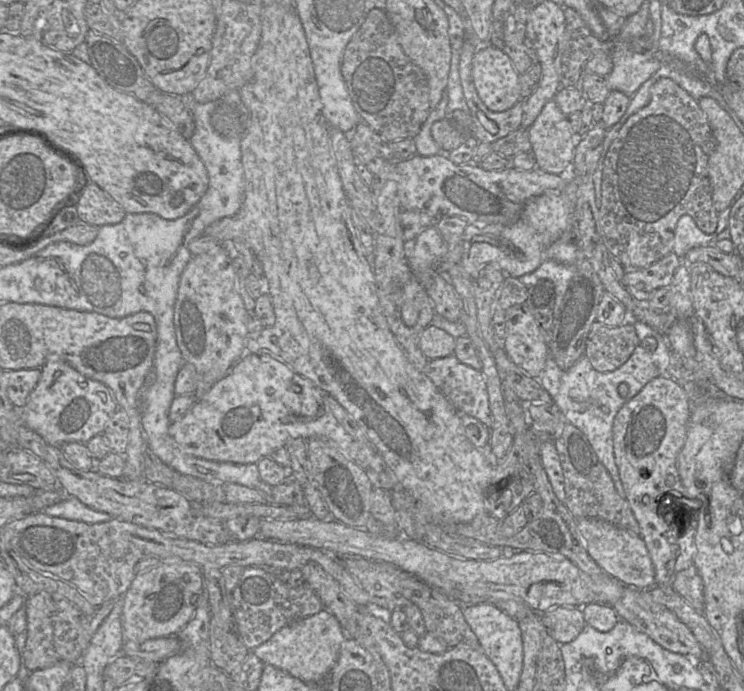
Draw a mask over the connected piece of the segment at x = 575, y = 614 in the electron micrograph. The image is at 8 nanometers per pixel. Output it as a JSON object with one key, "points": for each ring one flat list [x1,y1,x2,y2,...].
{"points":[[560,606,540,614,552,638,559,644,574,640,586,625,582,608]]}

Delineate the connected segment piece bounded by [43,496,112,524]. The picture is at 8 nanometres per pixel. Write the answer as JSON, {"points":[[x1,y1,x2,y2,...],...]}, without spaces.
{"points":[[70,496,54,505,46,507,43,513,47,516,80,521,87,524,106,522,112,518,107,513,93,510,78,499]]}

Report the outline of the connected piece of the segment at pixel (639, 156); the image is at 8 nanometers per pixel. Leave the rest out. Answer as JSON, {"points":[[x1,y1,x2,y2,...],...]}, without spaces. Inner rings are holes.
{"points":[[670,78,658,79,650,89,649,103,631,115,606,152,600,203,600,228,610,253,627,270,645,268,673,252,679,218,689,215,706,234,716,231,718,212,712,201,708,161,715,139,698,101]]}

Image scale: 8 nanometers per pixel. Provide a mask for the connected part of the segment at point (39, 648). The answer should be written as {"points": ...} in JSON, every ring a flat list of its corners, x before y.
{"points":[[41,592,26,598,27,639,22,653,23,663,29,672,48,668,60,661,80,663,91,636,88,633,88,617,66,599,54,599]]}

